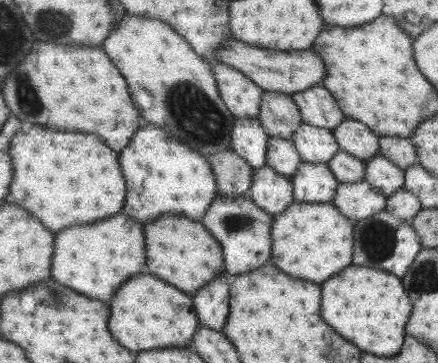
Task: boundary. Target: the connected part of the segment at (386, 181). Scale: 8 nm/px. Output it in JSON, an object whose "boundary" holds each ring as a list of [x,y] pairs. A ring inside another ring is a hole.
{"boundary":[[[377,154],[365,162],[364,179],[384,196],[397,193],[405,185],[405,171],[386,156]]]}

